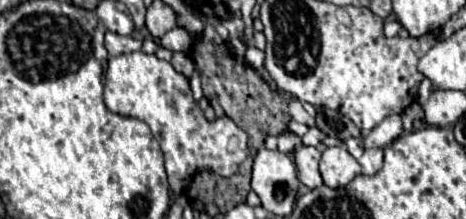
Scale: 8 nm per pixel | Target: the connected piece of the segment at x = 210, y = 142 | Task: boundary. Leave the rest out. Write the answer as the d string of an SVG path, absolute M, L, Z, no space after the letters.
M129 52L109 56L103 99L111 112L139 118L151 128L163 150L169 188L175 194L185 194L197 172L207 170L229 178L247 158L247 132L227 116L207 120L193 98L189 80L171 62L159 60L155 54Z

